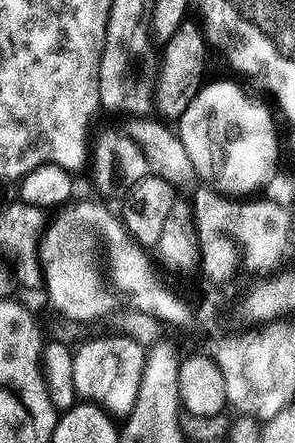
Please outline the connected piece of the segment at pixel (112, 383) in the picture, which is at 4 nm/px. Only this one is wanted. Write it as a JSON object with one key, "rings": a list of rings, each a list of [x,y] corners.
{"rings":[[[112,332],[106,335],[106,338],[93,338],[73,350],[75,392],[78,399],[100,406],[110,416],[127,416],[131,408],[135,408],[139,396],[147,350],[132,338]]]}

